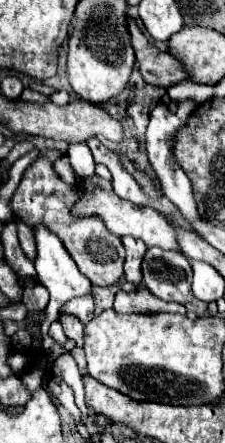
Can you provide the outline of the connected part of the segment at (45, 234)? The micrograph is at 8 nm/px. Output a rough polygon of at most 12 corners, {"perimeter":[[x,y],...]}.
{"perimeter":[[45,225],[33,227],[37,281],[51,301],[41,322],[42,347],[64,349],[49,337],[63,301],[91,293],[67,249]]}

